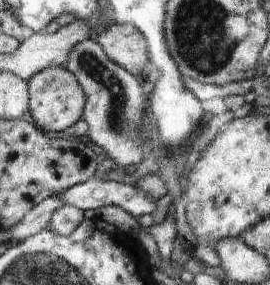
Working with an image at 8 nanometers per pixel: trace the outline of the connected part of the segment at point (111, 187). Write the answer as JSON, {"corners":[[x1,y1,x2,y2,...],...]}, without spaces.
{"corners":[[96,176,62,191,58,197,64,205,78,207,82,212,115,205,134,218,154,213,157,204,152,195,146,195,134,185,103,181]]}

